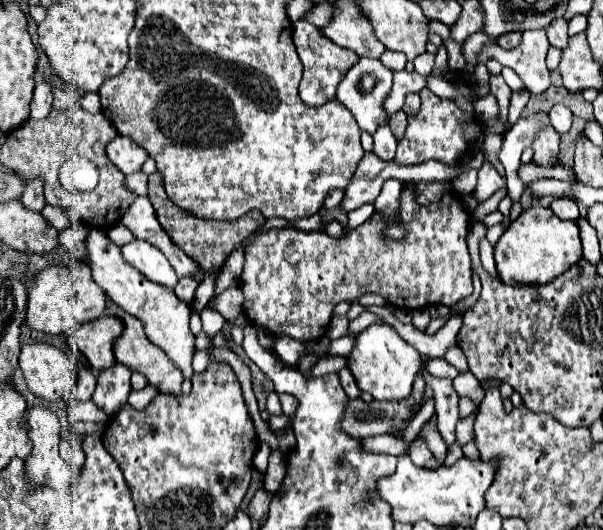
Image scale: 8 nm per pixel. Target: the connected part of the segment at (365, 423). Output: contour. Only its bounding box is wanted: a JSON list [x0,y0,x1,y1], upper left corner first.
[339,374,425,440]

